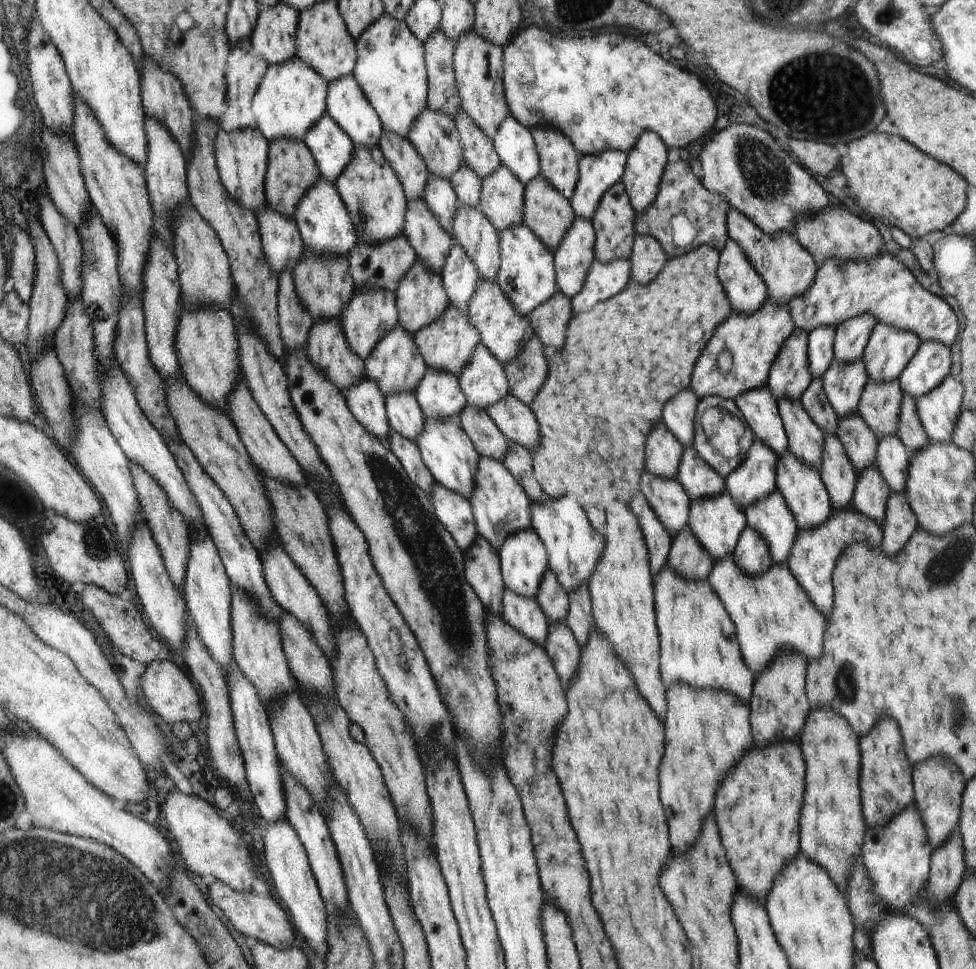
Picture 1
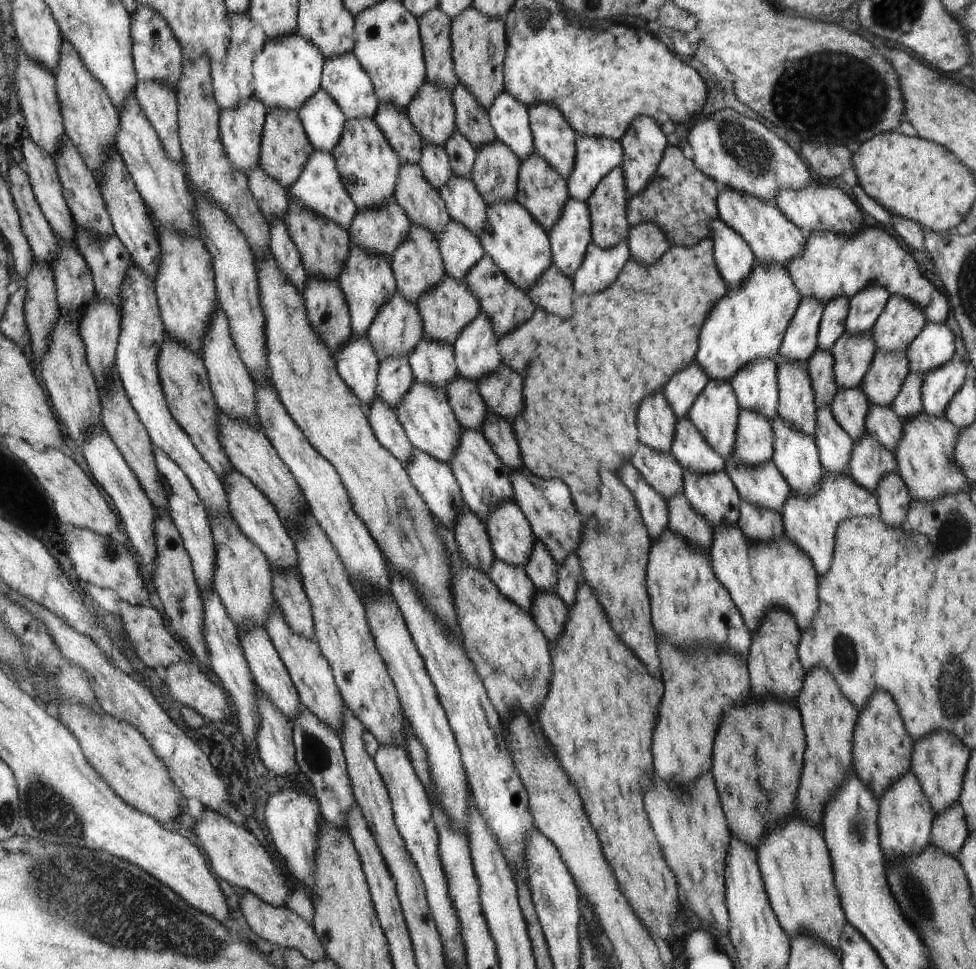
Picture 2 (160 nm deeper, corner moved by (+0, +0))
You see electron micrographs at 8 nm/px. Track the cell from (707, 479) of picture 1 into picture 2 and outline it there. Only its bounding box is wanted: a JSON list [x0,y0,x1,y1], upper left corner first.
[671,416,726,474]

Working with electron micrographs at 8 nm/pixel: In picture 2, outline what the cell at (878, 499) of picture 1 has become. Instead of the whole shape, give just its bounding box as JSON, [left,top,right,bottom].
[848,431,897,493]

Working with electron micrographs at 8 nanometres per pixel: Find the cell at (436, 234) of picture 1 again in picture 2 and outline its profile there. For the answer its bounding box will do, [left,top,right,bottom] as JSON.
[394,162,451,238]

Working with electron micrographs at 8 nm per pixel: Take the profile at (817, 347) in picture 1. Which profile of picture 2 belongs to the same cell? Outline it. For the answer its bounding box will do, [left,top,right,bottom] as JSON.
[817,296,849,350]

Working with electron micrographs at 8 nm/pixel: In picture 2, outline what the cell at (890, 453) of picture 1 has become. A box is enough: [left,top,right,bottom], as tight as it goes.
[865,405,902,453]

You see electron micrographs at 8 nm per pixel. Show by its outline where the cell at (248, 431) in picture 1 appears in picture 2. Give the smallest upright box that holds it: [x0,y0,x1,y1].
[201,302,261,426]

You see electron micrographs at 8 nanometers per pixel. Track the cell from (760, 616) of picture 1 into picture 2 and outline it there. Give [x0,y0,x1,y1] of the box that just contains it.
[709,524,819,635]

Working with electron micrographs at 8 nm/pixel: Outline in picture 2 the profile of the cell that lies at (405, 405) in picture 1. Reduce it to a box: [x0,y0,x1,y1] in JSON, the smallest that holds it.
[377,355,414,409]

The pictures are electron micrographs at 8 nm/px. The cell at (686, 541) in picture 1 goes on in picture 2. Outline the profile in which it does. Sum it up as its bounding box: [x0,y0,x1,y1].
[667,491,714,551]

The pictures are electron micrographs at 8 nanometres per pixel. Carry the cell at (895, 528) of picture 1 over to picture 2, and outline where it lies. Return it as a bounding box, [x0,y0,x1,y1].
[874,471,913,526]

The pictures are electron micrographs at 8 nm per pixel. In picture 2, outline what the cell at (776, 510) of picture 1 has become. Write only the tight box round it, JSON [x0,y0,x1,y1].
[725,455,791,514]

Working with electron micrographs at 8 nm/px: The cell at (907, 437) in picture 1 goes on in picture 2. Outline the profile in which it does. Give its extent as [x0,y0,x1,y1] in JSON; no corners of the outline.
[891,370,924,422]

